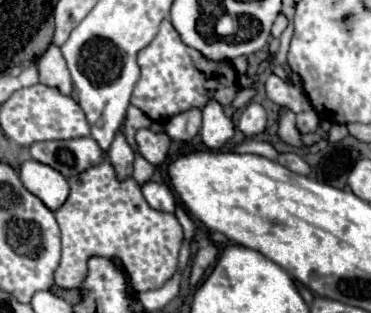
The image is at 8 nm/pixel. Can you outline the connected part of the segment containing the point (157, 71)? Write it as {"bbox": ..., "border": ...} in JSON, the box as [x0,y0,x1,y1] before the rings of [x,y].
{"bbox":[132,20,238,122],"border":[[[164,20],[160,24],[156,38],[138,54],[138,66],[142,70],[142,76],[134,88],[132,104],[144,110],[148,118],[156,122],[166,122],[172,114],[178,114],[180,110],[188,110],[188,106],[202,108],[210,98],[216,98],[222,106],[228,106],[238,92],[236,72],[232,64],[220,62],[220,74],[218,72],[214,74],[214,78],[220,76],[220,88],[216,88],[214,92],[210,92],[204,84],[204,74],[200,70],[204,64],[208,64],[206,58],[200,58],[196,50],[184,46],[176,30],[172,30],[172,24]]]}

